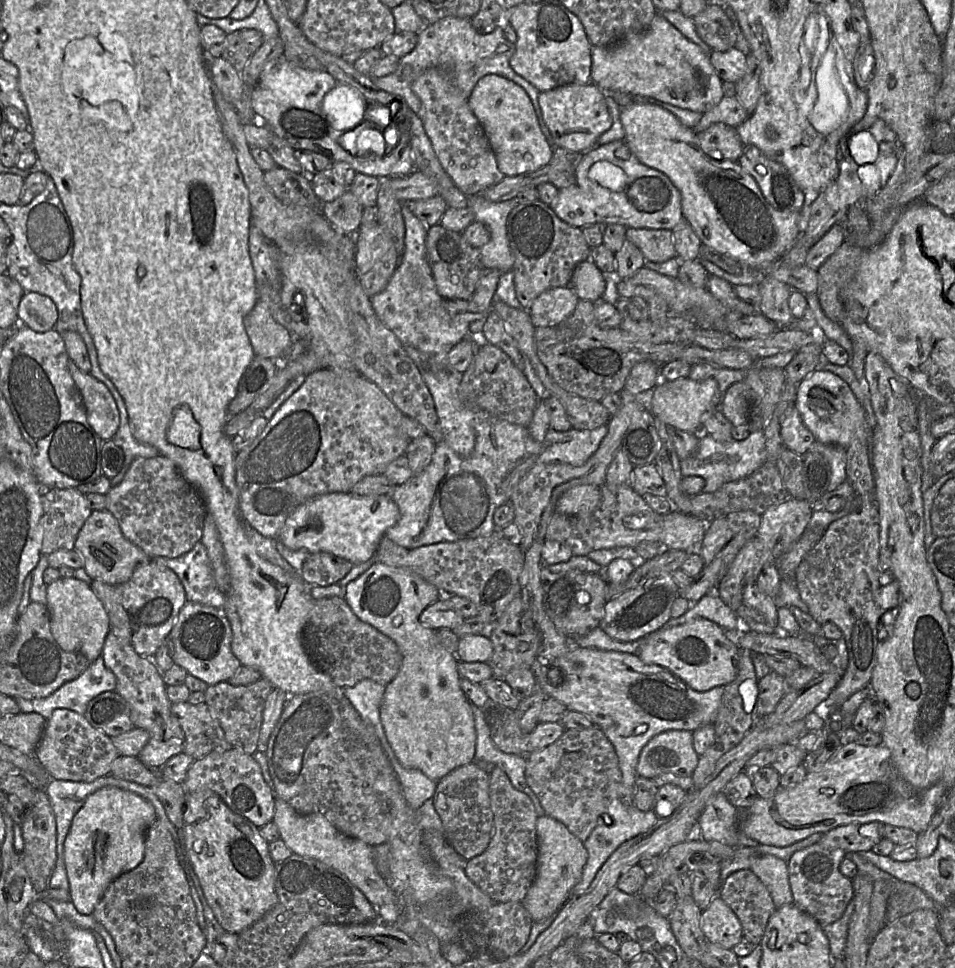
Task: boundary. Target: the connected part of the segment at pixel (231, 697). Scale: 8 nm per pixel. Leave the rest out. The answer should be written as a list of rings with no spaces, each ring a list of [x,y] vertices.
[[[265,678],[243,686],[234,686],[227,681],[208,686],[204,692],[205,704],[214,711],[224,732],[225,739],[230,745],[240,748],[247,754],[255,754],[258,747],[265,704],[274,688],[272,683]]]

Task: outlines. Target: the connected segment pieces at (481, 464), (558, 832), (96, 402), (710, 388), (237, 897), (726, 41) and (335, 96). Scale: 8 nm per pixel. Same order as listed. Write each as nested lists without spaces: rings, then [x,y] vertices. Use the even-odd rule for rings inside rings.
[[[402,203],[401,204],[401,212],[402,212],[402,216],[403,216],[403,219],[404,219],[404,223],[405,223],[405,248],[404,248],[404,252],[403,252],[403,255],[401,256],[400,258],[400,263],[399,265],[397,266],[397,268],[395,269],[393,275],[391,276],[387,286],[385,287],[385,289],[383,291],[381,291],[380,293],[376,294],[375,296],[371,297],[371,302],[372,302],[372,307],[377,315],[377,317],[380,319],[380,321],[389,329],[391,330],[395,336],[399,339],[400,343],[402,344],[404,350],[406,351],[406,353],[409,355],[409,357],[412,359],[412,361],[414,362],[414,364],[416,365],[417,369],[420,371],[420,374],[422,376],[422,379],[423,381],[425,382],[431,396],[432,396],[432,399],[433,399],[433,402],[434,402],[434,405],[435,405],[435,409],[436,409],[436,413],[437,413],[437,416],[438,416],[438,419],[439,419],[439,424],[440,424],[440,427],[441,427],[441,430],[442,430],[442,434],[443,434],[443,439],[436,443],[436,447],[435,447],[435,451],[432,455],[432,458],[431,458],[431,461],[430,463],[427,465],[426,468],[424,468],[424,470],[413,476],[411,479],[409,479],[407,482],[405,483],[402,483],[402,484],[398,484],[398,485],[395,485],[392,489],[392,491],[390,492],[390,497],[392,498],[392,500],[397,504],[398,508],[399,508],[399,513],[400,513],[400,517],[399,517],[399,520],[391,527],[389,527],[386,532],[385,532],[385,537],[389,538],[391,541],[393,541],[394,543],[396,543],[397,545],[400,545],[402,547],[405,547],[405,548],[409,548],[409,549],[413,549],[413,548],[418,548],[418,547],[421,547],[421,546],[426,546],[426,545],[431,545],[431,544],[436,544],[436,543],[439,543],[439,542],[455,542],[455,541],[459,541],[459,540],[464,540],[464,539],[472,539],[472,538],[478,538],[478,537],[485,537],[485,536],[489,536],[490,534],[492,534],[494,532],[494,530],[496,529],[501,529],[501,528],[496,528],[495,524],[494,524],[494,521],[493,521],[493,515],[494,515],[494,512],[495,510],[501,506],[502,504],[504,504],[505,502],[511,500],[511,496],[512,496],[512,493],[515,489],[515,487],[517,486],[517,484],[520,482],[520,480],[535,466],[537,465],[545,465],[545,464],[550,464],[550,463],[566,463],[566,464],[570,464],[570,465],[573,465],[573,466],[581,466],[583,465],[585,462],[587,462],[587,460],[599,449],[599,446],[600,444],[602,443],[602,441],[604,440],[604,438],[606,437],[607,433],[608,433],[608,426],[607,425],[603,425],[597,429],[594,429],[594,430],[576,430],[576,429],[570,429],[568,431],[565,431],[565,432],[559,432],[559,431],[556,431],[554,429],[549,429],[544,440],[541,441],[541,442],[538,442],[536,440],[534,440],[531,435],[529,434],[528,430],[527,430],[527,427],[523,427],[523,426],[519,426],[517,424],[512,424],[512,423],[509,423],[507,421],[504,421],[504,420],[500,420],[498,418],[495,418],[491,415],[489,415],[488,413],[484,412],[484,411],[480,411],[480,410],[472,410],[470,408],[468,408],[464,403],[463,401],[461,400],[460,398],[460,395],[459,395],[459,387],[460,387],[460,383],[462,381],[462,373],[459,373],[459,372],[454,372],[454,371],[450,371],[450,369],[447,367],[446,365],[446,360],[447,360],[447,356],[448,356],[448,353],[463,339],[465,338],[468,338],[469,337],[469,331],[470,331],[470,325],[472,322],[476,321],[476,320],[481,320],[481,321],[486,321],[487,319],[487,314],[486,313],[471,313],[471,312],[465,312],[465,313],[459,313],[459,314],[450,314],[446,308],[445,308],[445,305],[444,305],[444,298],[437,292],[436,290],[436,285],[435,285],[435,282],[434,282],[434,278],[432,276],[432,272],[431,272],[431,268],[430,268],[430,265],[429,265],[429,262],[428,262],[428,258],[427,258],[427,253],[426,253],[426,237],[427,237],[427,230],[429,227],[427,227],[423,222],[421,222],[413,213],[412,211],[410,210],[409,206],[408,206],[408,203]]]
[[[549,815],[538,816],[537,868],[532,885],[521,902],[533,922],[554,916],[571,895],[573,887],[579,882],[588,853],[581,842],[560,821]]]
[[[71,360],[68,369],[81,395],[88,423],[102,440],[112,440],[119,428],[120,418],[110,391],[90,374],[81,372]]]
[[[689,377],[673,381],[661,380],[651,393],[651,412],[654,418],[692,433],[703,433],[702,416],[718,405],[721,408],[718,382],[714,378],[700,381]]]
[[[212,790],[186,793],[182,835],[206,899],[226,932],[239,934],[277,902],[275,863],[258,827],[234,813]]]
[[[708,4],[693,18],[699,37],[713,51],[727,51],[735,47],[736,34],[724,7]]]
[[[338,84],[323,98],[322,109],[331,125],[339,131],[354,130],[364,119],[367,104],[360,93]]]

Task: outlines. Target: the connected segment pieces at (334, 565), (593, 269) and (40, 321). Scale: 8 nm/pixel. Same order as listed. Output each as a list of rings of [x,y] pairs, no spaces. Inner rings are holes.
[[[328,552],[309,553],[300,577],[308,585],[328,586],[344,578],[352,566],[348,560]]]
[[[588,259],[574,268],[569,287],[580,300],[595,303],[602,298],[606,282],[602,271]]]
[[[25,292],[17,310],[19,325],[43,333],[54,329],[58,312],[54,302],[45,295]]]

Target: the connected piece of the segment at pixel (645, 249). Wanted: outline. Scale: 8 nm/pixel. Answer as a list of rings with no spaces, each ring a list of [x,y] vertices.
[[[626,228],[625,233],[648,261],[661,263],[676,257],[672,230]]]

